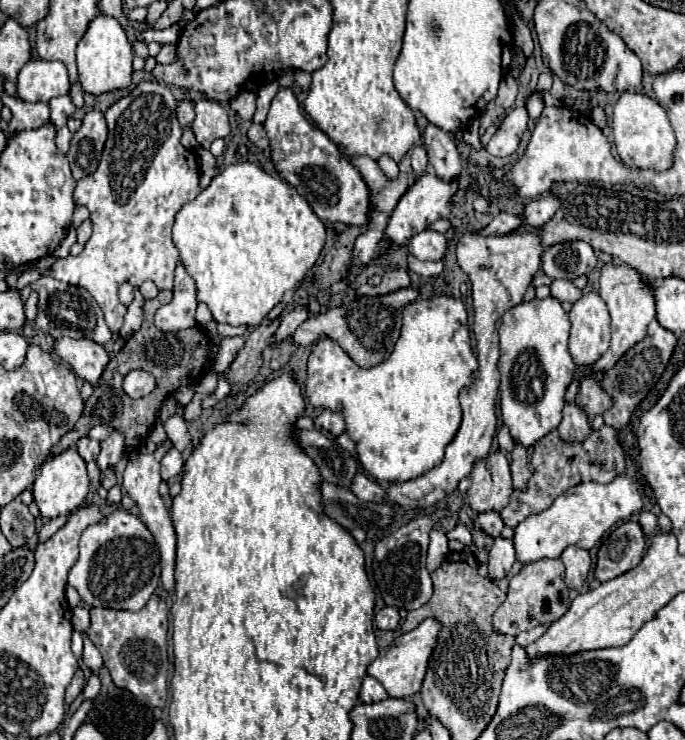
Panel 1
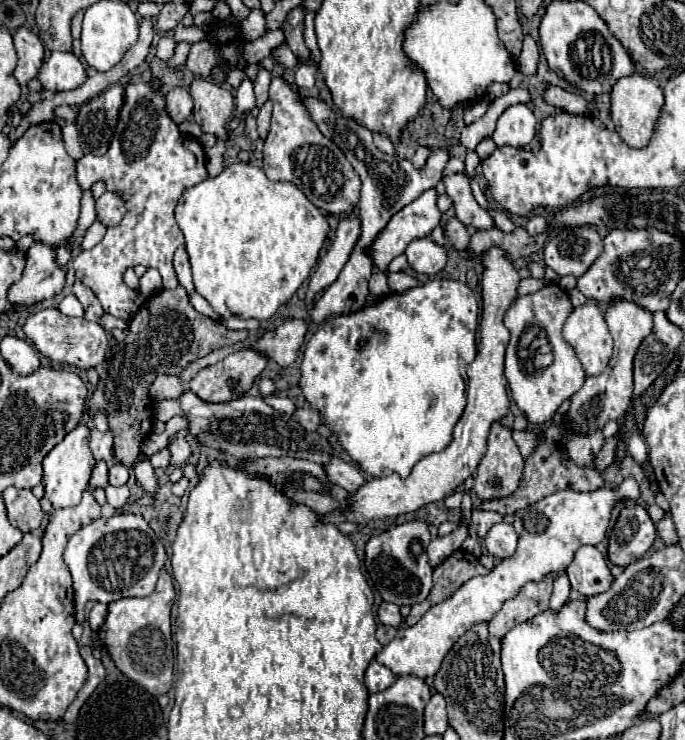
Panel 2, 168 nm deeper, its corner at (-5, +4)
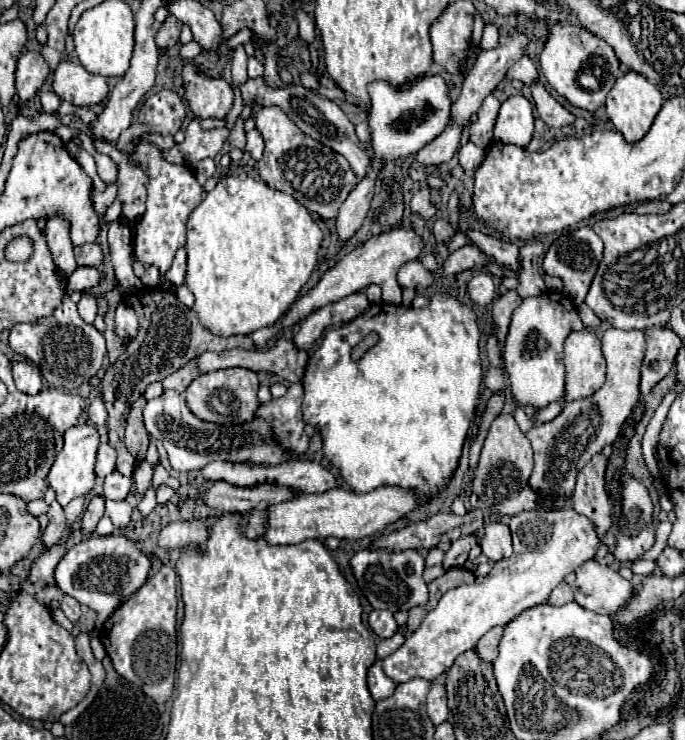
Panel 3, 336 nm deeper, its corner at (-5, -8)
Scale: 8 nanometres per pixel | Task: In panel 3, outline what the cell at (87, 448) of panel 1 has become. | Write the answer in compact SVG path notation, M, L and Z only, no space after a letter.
M99 444L97 464L95 464L97 478L105 478L107 474L111 474L115 470L115 458L117 458L117 454L109 444Z

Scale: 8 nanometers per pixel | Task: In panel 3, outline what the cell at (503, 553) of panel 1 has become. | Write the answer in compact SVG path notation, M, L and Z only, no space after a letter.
M489 522L485 526L485 534L479 540L479 546L489 562L499 562L513 554L511 534L503 522Z

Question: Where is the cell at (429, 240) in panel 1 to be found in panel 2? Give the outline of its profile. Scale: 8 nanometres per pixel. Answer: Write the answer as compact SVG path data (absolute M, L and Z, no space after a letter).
M429 236L421 240L413 240L407 246L407 262L417 274L437 274L445 262L447 262L447 252L443 246L437 246Z

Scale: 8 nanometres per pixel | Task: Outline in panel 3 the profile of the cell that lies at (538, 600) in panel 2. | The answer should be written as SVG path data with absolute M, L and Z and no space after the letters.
M495 626L495 628L491 628L491 632L487 632L487 634L479 640L475 652L479 654L481 660L487 660L487 662L493 662L493 660L495 660L495 656L497 656L497 646L499 646L499 642L501 642L503 630L505 630L503 626Z

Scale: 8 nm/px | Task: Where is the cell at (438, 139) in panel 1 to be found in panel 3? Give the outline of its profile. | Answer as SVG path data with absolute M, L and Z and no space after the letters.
M467 228L467 238L477 244L489 258L493 258L497 264L505 266L511 272L519 272L519 246L515 242L505 242L493 236L487 236L479 230Z

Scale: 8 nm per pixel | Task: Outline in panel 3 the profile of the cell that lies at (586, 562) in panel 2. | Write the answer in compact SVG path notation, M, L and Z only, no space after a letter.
M587 560L585 564L581 564L577 570L577 580L573 582L573 592L575 592L575 602L591 612L597 614L613 614L619 608L623 608L623 604L631 598L633 594L633 586L629 580L625 580L619 572L611 570L607 564L601 564L597 560Z

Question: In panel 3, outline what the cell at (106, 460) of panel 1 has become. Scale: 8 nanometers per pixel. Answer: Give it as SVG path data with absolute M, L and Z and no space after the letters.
M93 494L89 498L89 504L87 504L87 510L81 518L81 530L85 534L91 534L99 522L99 518L105 514L105 496L103 494Z

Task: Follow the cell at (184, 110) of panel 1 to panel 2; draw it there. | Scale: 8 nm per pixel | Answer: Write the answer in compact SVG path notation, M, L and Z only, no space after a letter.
M171 88L169 92L163 94L163 98L165 98L167 114L171 116L171 120L175 120L175 124L185 122L193 110L191 94L185 88Z

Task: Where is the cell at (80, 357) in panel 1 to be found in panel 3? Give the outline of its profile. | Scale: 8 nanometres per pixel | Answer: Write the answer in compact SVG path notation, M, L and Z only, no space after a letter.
M71 300L57 306L55 312L43 320L15 324L9 334L9 346L17 354L35 362L39 366L43 378L51 386L65 388L65 390L73 390L73 388L89 382L89 378L93 378L97 374L97 370L101 368L101 362L107 354L103 334L97 332L95 326L85 324L79 318L77 306Z

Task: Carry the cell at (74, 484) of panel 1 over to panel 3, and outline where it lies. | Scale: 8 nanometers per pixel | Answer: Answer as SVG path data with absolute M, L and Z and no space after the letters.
M75 426L65 432L65 446L57 454L51 470L49 470L49 486L55 490L55 498L61 506L67 506L73 498L87 496L95 486L95 454L99 446L99 434L93 426Z

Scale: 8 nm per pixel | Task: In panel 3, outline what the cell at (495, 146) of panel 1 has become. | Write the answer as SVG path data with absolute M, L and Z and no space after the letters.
M521 94L507 98L501 104L497 116L495 142L527 148L531 138L533 138L533 108L529 100Z

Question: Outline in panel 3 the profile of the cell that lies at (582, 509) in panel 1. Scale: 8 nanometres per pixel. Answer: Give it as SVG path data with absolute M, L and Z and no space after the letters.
M573 508L521 512L511 518L509 528L513 534L513 556L495 562L487 576L477 576L475 584L461 584L447 592L425 616L419 630L399 650L381 660L383 672L395 684L411 678L437 680L453 666L459 654L475 648L479 638L491 628L511 622L527 608L545 604L553 588L585 560L591 560L599 548L595 524Z

